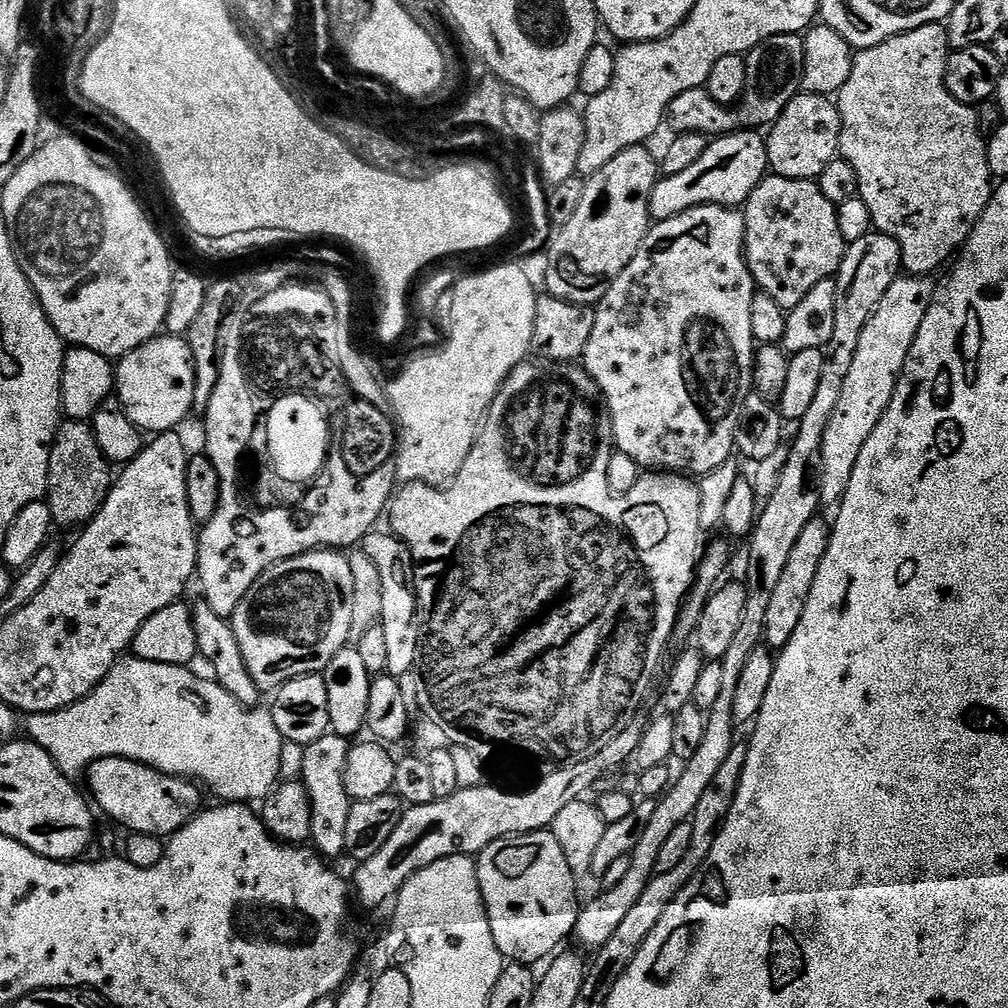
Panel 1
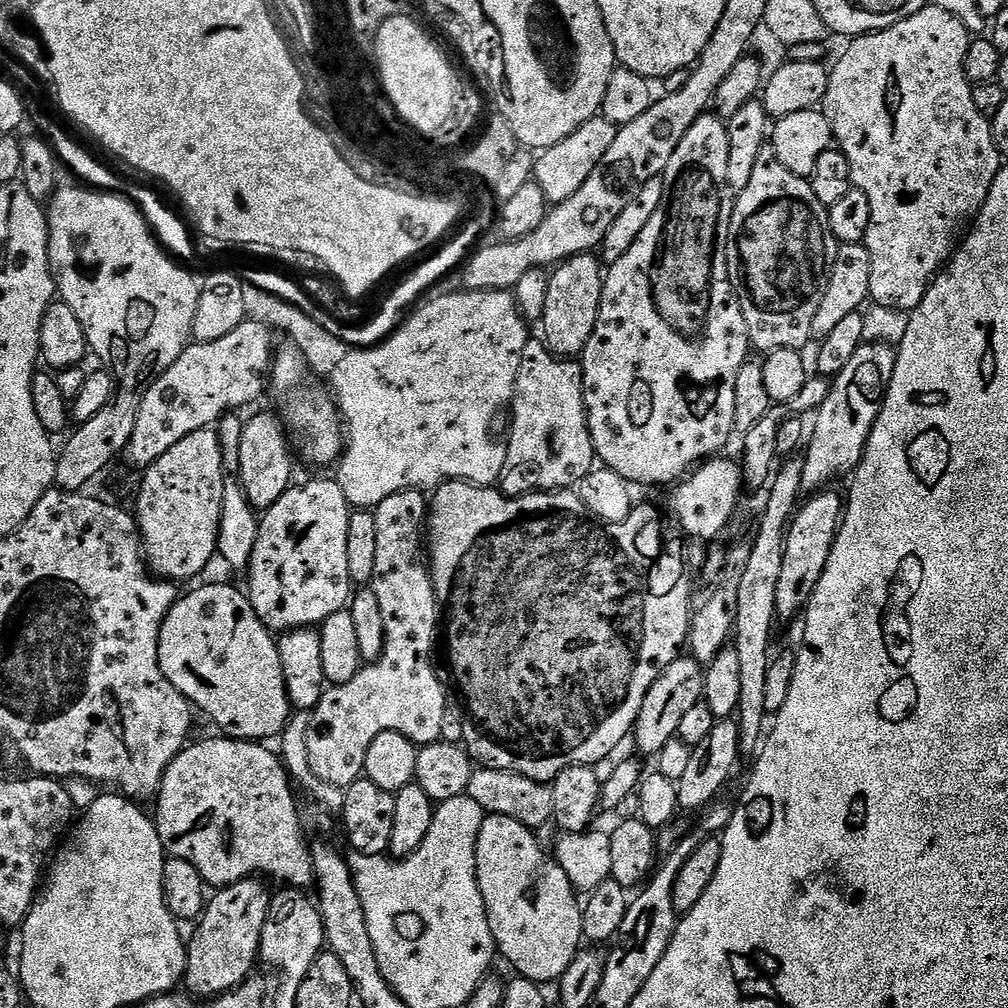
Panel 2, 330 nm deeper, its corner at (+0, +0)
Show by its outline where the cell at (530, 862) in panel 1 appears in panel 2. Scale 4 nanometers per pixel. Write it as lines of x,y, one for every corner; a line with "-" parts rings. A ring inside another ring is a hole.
485,815
476,843
476,877
482,890
497,953
501,957
505,956
520,971
517,973
523,979
547,986
551,980
552,983
559,981
574,962
574,958
582,951
582,945
585,943
582,930
584,910
581,901
576,901
578,892
573,888
566,870
551,855
548,857
540,849
536,836
537,833
533,829
514,818

